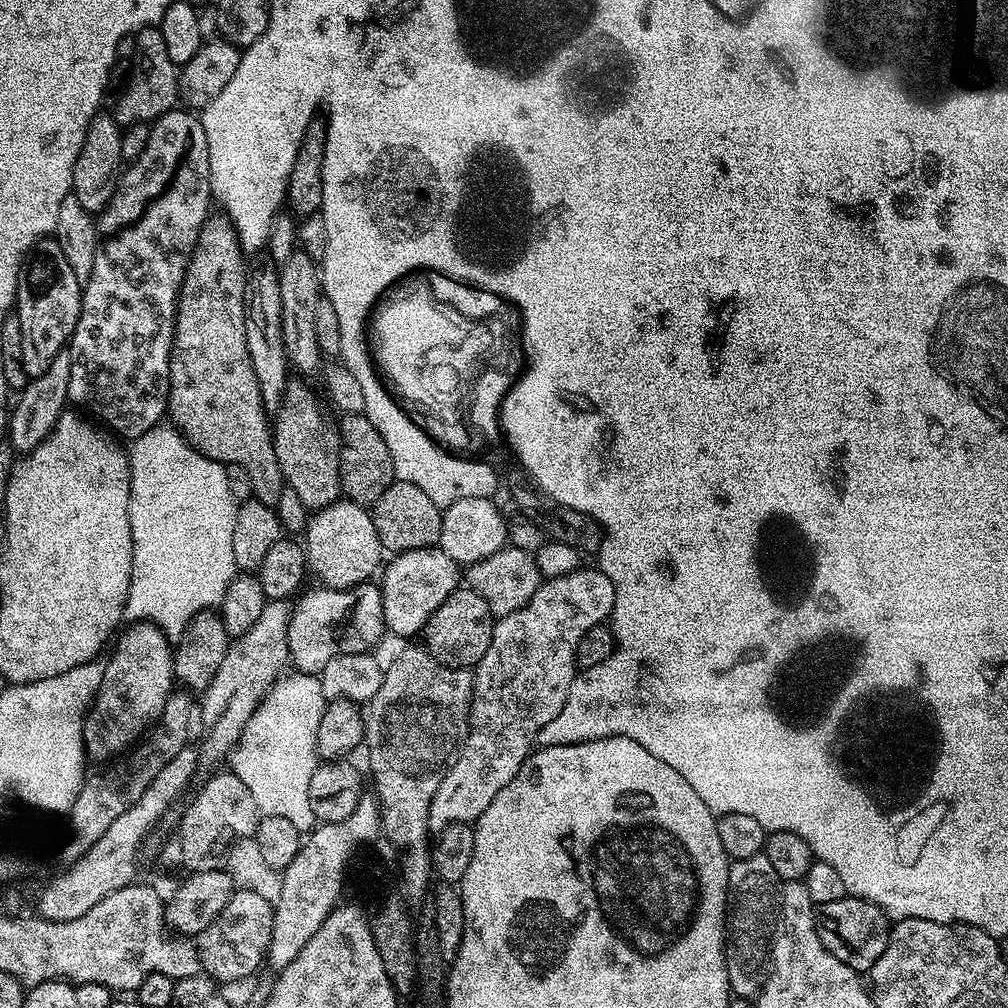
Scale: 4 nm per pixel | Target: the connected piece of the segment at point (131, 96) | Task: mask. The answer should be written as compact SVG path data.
M159 27L141 28L135 33L136 40L136 61L132 64L132 77L128 80L128 89L120 96L120 101L116 104L114 115L116 123L127 126L134 123L148 124L156 121L160 116L175 109L178 104L179 82L177 80L178 65L166 54L166 38L162 38Z

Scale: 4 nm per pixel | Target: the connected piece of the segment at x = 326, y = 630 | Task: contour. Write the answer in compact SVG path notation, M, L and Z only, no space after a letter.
M365 582L348 589L317 587L305 591L295 601L288 627L291 667L297 673L312 676L319 674L330 658L338 658L338 654L372 652L386 633L379 583Z

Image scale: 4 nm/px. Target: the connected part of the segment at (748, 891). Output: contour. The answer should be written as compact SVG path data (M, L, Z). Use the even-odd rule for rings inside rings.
M761 854L729 863L724 961L728 971L728 987L733 997L755 998L764 989L774 955L776 930L780 927L781 899L782 882L770 858Z

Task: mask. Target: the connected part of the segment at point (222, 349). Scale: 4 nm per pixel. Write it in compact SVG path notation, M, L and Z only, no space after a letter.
M213 215L204 223L196 248L188 260L184 280L180 283L180 298L176 302L176 333L172 339L170 358L167 415L174 427L202 455L225 466L240 464L242 470L250 474L253 497L275 508L285 482L278 466L278 454L274 454L274 428L270 423L270 414L264 409L258 377L254 374L254 366L250 366L250 350L246 350L246 253L240 246L236 229L221 216Z

